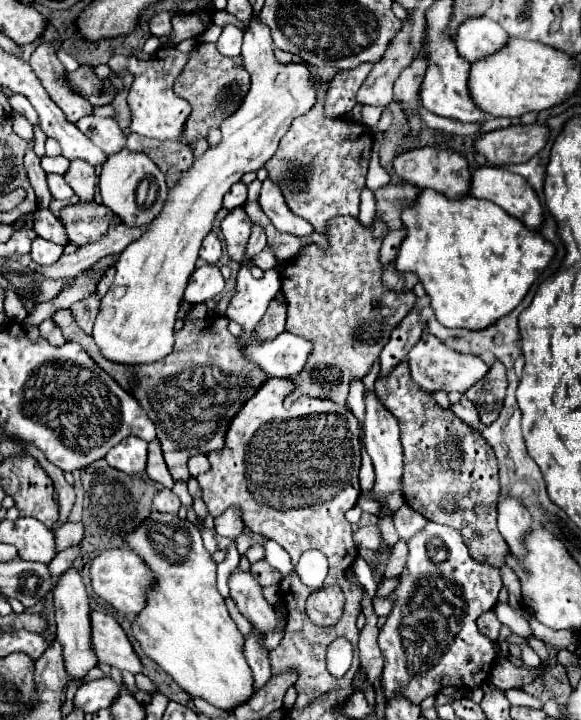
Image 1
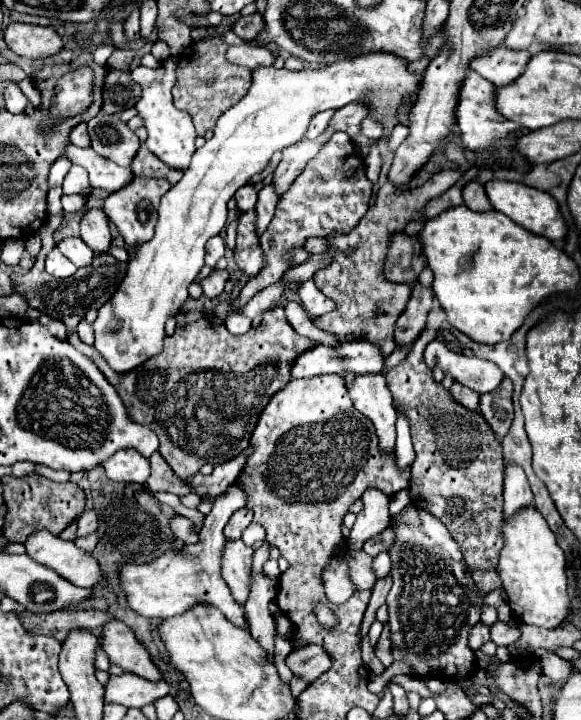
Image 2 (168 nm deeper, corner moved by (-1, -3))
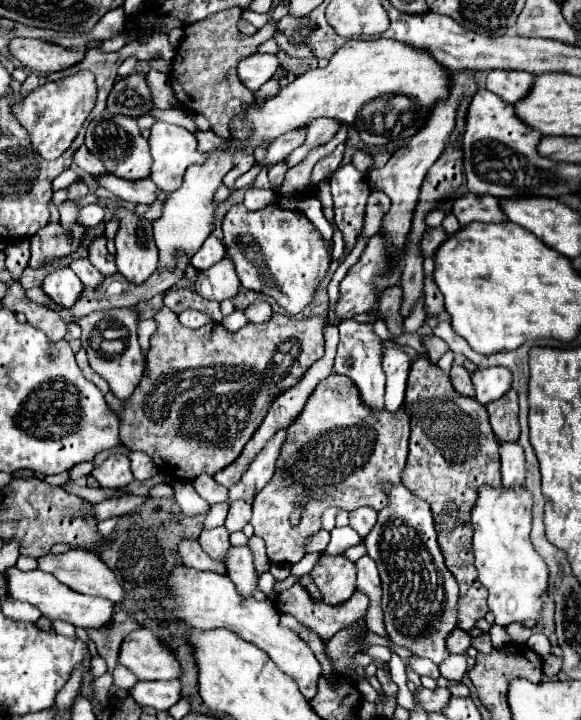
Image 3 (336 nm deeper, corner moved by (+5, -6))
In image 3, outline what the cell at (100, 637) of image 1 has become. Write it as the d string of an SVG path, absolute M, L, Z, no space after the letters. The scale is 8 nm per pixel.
M146 628L134 630L124 638L118 664L126 666L138 680L174 680L180 676L180 664L174 654Z

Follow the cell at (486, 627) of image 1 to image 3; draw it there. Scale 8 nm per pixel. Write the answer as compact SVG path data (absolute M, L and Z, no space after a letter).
M456 628L450 638L446 640L446 648L450 650L450 654L466 654L466 650L472 646L472 636L466 630Z

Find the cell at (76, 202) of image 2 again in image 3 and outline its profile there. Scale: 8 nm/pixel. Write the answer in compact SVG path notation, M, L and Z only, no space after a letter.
M98 204L78 206L78 216L76 216L78 224L82 224L82 226L96 226L102 220L104 220L104 210Z

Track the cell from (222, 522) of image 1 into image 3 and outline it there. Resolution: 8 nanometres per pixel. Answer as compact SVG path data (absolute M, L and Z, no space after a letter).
M244 500L232 502L230 510L228 510L228 516L226 516L226 522L224 522L224 528L228 532L242 530L250 522L250 516L252 516L252 506L250 504L246 504Z

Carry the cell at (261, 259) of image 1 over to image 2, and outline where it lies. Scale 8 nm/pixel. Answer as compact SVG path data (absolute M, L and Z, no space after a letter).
M334 133L332 139L320 149L320 153L306 165L304 173L300 173L292 187L280 197L278 211L272 217L264 235L260 237L268 265L262 269L260 275L256 275L244 285L240 297L232 301L234 307L244 307L258 291L282 279L286 271L284 257L288 249L302 247L304 239L310 237L326 237L332 235L332 231L348 233L352 231L352 227L356 227L358 219L368 211L372 195L372 183L366 179L366 175L356 175L358 169L360 161L356 157L356 147L352 145L350 137L346 133Z

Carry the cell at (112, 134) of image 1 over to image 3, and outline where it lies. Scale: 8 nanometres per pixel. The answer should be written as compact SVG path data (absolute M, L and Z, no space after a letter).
M112 116L102 120L92 120L86 130L86 148L92 148L92 154L102 160L106 170L110 174L116 174L120 178L138 180L150 176L150 152L146 138L140 136L140 130L136 126L136 120L130 116Z

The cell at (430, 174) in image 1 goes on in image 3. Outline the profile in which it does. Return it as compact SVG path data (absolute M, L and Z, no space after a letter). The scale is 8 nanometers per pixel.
M484 194L484 196L460 196L452 204L452 214L458 218L461 228L470 222L502 222L506 216L500 210L498 198Z

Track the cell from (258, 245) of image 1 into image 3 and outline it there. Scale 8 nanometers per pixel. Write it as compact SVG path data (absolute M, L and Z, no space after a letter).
M282 160L278 162L278 164L274 164L274 166L270 166L268 168L268 178L270 178L270 182L272 182L272 190L274 192L278 192L278 186L282 184L282 178L284 178L284 174L286 174L286 166L282 166Z

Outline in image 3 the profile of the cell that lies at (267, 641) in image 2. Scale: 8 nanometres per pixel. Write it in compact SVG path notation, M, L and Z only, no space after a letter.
M232 546L228 552L228 578L236 584L236 590L244 598L252 598L252 592L258 588L258 576L252 564L252 554L248 546Z

